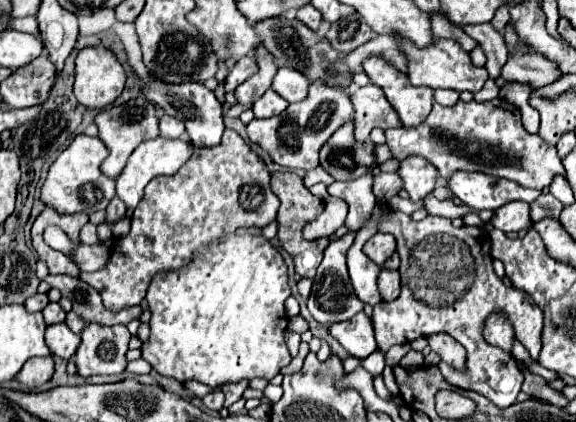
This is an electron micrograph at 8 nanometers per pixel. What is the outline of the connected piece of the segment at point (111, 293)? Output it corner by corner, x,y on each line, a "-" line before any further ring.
226,130
220,146
208,150
196,150
188,158
188,162
172,176
156,176
148,182
144,190
144,198
138,202
130,232
122,238
114,238
110,246
108,264
102,270
80,274
80,280
88,282
94,290
100,292
104,306
112,312
118,312
128,306
136,306
142,302
148,282
156,272
168,268
180,268
190,262
190,256
200,250
204,244
216,240
216,236
224,232
234,232
242,226
258,226
264,228
276,218
278,198
270,190
270,172
264,160
250,150
250,146
240,138
238,132

